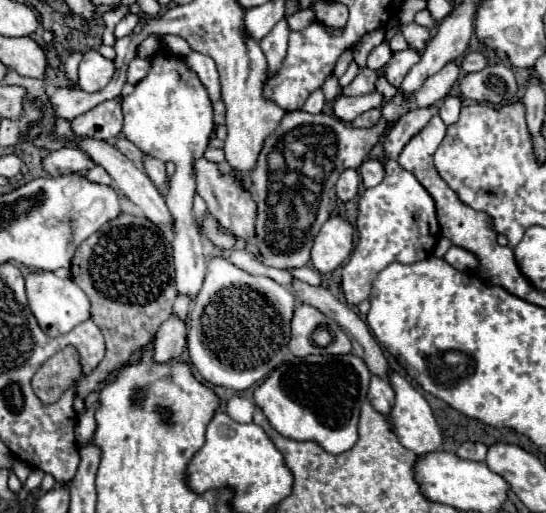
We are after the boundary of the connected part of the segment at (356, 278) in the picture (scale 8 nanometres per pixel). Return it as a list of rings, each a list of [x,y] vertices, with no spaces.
[[[395,160],[385,164],[385,178],[373,188],[367,188],[359,198],[359,216],[357,230],[359,242],[353,250],[353,256],[343,266],[341,288],[349,304],[361,304],[367,300],[369,290],[377,274],[391,262],[413,264],[425,260],[433,254],[433,248],[439,240],[439,222],[435,212],[435,200],[419,184],[419,180],[401,168]]]

